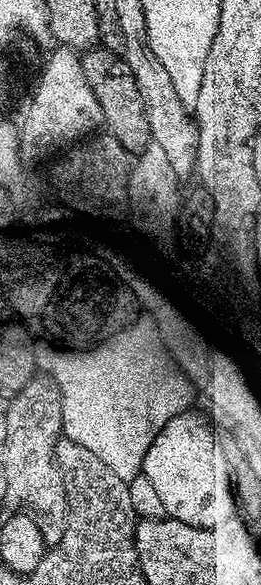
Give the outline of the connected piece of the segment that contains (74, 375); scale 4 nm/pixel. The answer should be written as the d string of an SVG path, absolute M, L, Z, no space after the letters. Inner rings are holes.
M143 317L132 327L123 327L89 350L57 348L44 338L40 342L35 341L32 347L33 367L46 373L43 375L53 382L59 392L63 437L99 463L117 482L125 484L141 475L146 452L158 432L174 416L185 413L191 407L189 405L192 398L194 399L192 383L171 366L166 354L162 354L164 345L155 321L151 317Z

